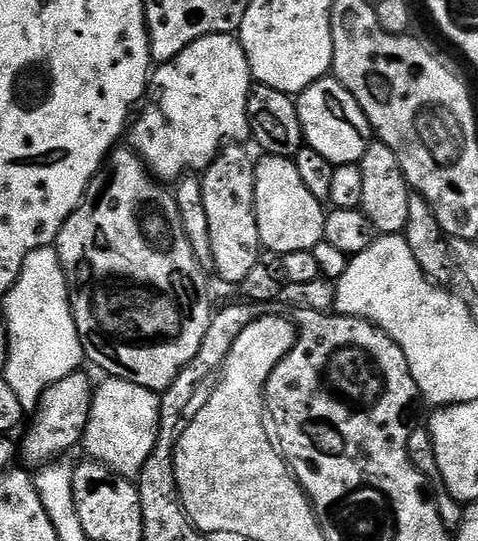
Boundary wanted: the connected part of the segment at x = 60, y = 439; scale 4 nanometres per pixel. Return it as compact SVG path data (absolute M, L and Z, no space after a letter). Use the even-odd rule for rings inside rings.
M86 372L70 373L57 383L53 383L41 395L39 408L34 410L31 426L21 441L21 457L28 466L42 467L54 462L62 453L78 446L87 430L91 414L91 399L93 396L93 381L85 375ZM27 461L28 462L27 462ZM31 464L31 465L30 465Z

